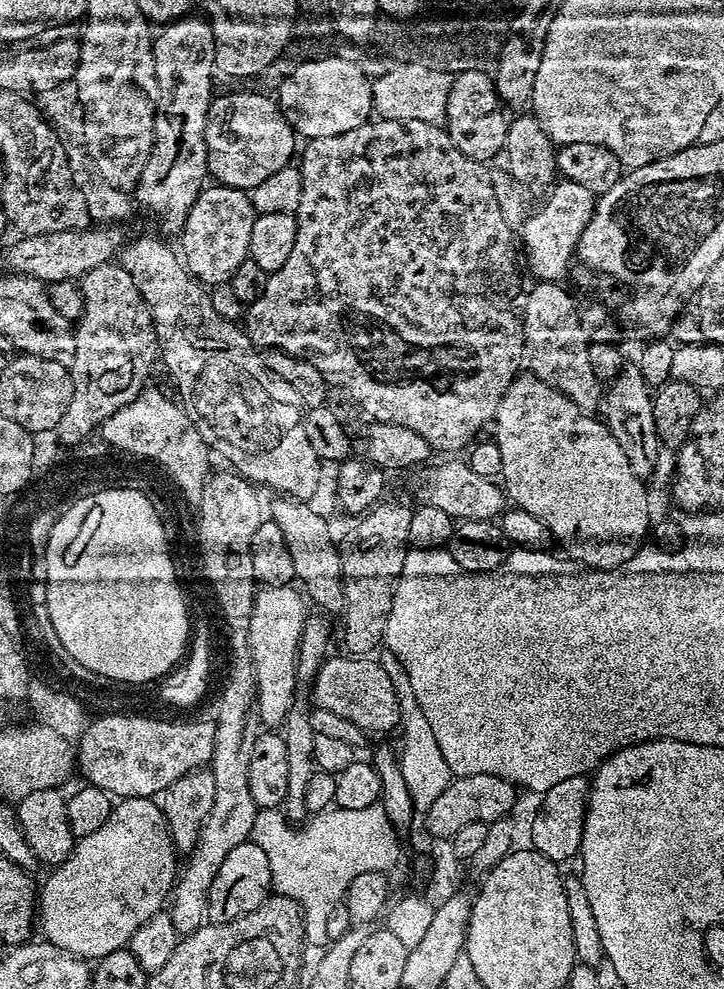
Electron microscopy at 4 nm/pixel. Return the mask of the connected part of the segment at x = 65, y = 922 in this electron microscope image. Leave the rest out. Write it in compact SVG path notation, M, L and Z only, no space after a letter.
M129 796L121 799L119 803L113 807L110 818L106 818L106 822L99 830L94 830L94 834L86 834L79 837L72 845L72 852L60 864L55 865L51 869L52 872L41 883L38 888L38 932L40 932L45 941L53 944L55 948L69 952L71 956L77 956L79 960L87 960L95 962L101 960L106 954L110 954L114 950L128 946L132 940L135 931L138 930L154 914L158 914L165 907L166 901L169 899L170 893L173 891L176 877L178 875L178 853L176 847L172 844L172 835L168 833L168 826L164 822L164 809L155 799L146 796Z

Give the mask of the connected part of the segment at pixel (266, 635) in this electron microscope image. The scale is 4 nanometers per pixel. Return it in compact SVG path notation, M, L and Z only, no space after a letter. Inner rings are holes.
M261 587L252 604L252 617L248 631L248 645L252 647L254 678L256 679L255 715L260 716L263 727L276 730L288 719L288 713L294 707L292 699L296 696L296 655L302 638L306 611L306 600L295 592L295 587L282 588ZM280 724L280 725L279 725Z

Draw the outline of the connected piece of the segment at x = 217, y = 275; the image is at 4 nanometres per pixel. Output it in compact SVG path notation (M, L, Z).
M221 182L215 186L205 187L194 202L182 229L184 267L201 285L229 283L234 270L238 270L238 266L242 266L242 262L249 259L250 230L254 230L256 217L251 195L245 189L228 188Z

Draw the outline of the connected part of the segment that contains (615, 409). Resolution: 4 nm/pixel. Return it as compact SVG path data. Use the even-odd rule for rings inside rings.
M628 362L607 385L602 396L602 419L607 424L610 434L614 434L614 442L622 446L622 454L626 454L630 470L634 470L634 474L641 478L648 478L655 470L656 458L662 453L660 439L654 430L653 395L653 389L642 378L639 363Z

